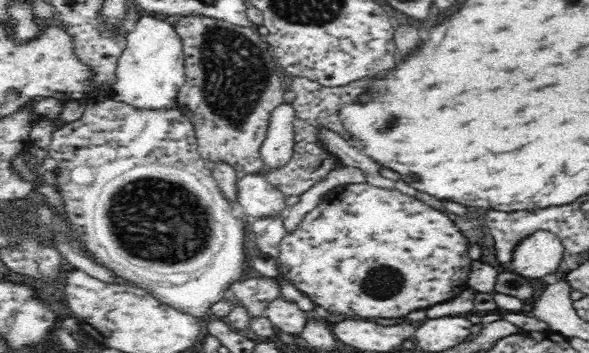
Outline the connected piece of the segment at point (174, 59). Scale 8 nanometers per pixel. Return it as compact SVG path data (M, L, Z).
M144 16L144 18L140 17L136 28L130 31L124 39L127 44L118 59L118 68L114 72L116 80L114 80L110 98L125 102L134 109L176 109L178 91L185 82L184 48L182 48L182 41L176 29L164 20Z

